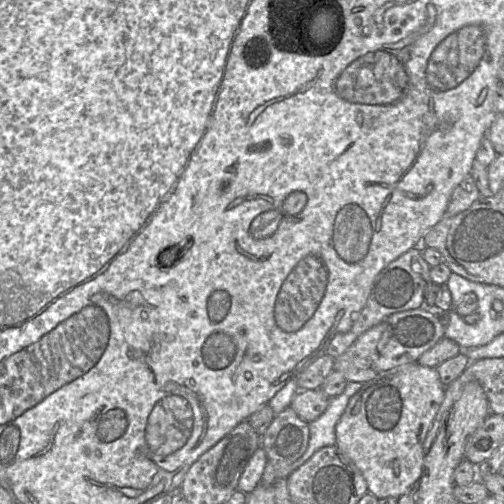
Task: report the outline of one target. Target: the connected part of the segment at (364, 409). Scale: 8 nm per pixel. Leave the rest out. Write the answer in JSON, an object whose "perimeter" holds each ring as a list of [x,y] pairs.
{"perimeter":[[[415,362],[396,367],[363,383],[350,398],[336,425],[336,446],[358,467],[366,480],[368,492],[379,500],[387,497],[399,499],[415,489],[424,469],[426,454],[423,444],[444,401],[445,389],[436,368]]]}

